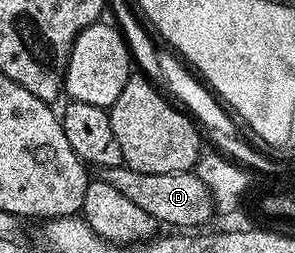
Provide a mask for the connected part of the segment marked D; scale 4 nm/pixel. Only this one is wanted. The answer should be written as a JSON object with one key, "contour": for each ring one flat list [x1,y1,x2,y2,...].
{"contour":[[117,165,105,170,104,180,117,187,136,207,148,211,152,219,158,221,159,226,174,225,178,231,194,231,199,227,206,227,216,216,215,196,211,186,197,172,173,173,172,175,148,175,140,171,132,171,126,165]]}

